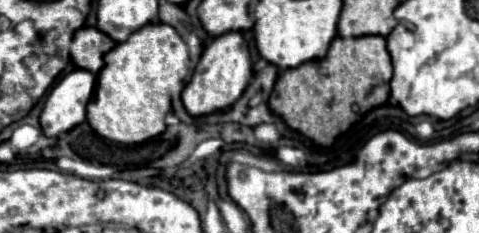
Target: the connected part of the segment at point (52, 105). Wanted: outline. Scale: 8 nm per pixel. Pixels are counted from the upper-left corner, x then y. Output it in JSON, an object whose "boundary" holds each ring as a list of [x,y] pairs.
{"boundary":[[[73,70],[61,78],[47,94],[39,116],[45,136],[59,136],[85,120],[85,106],[95,90],[95,74],[89,70]]]}

